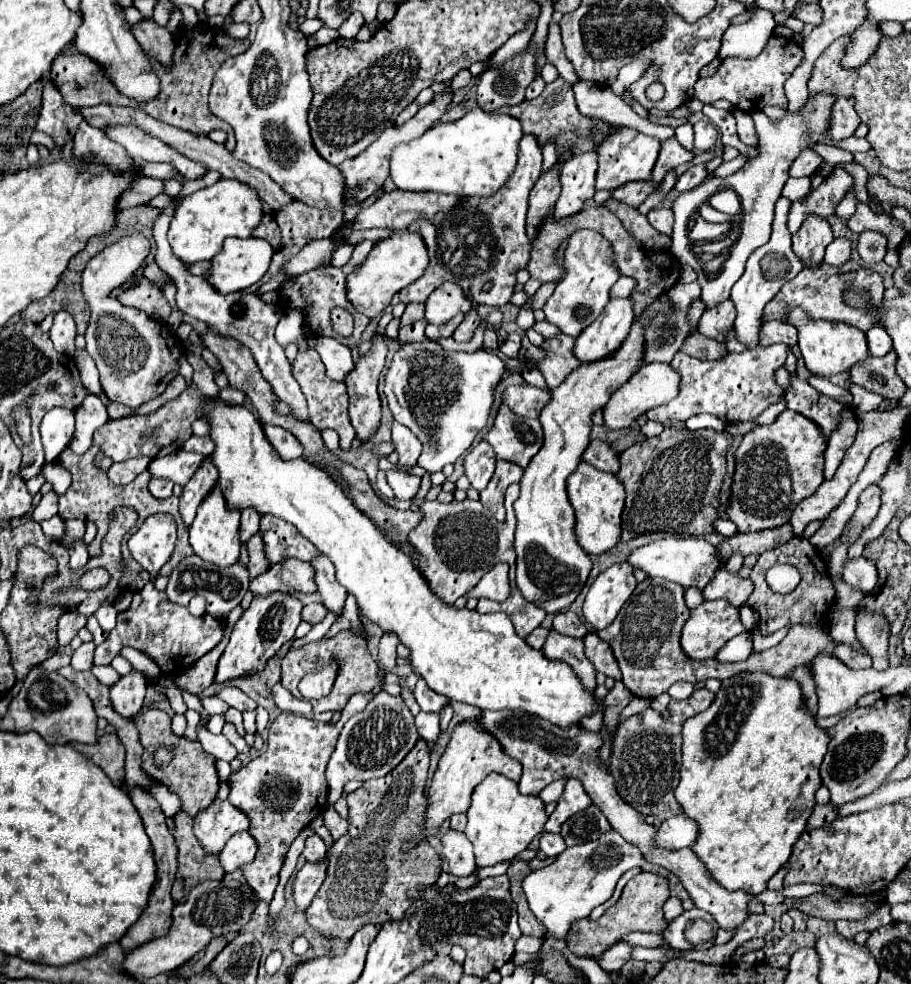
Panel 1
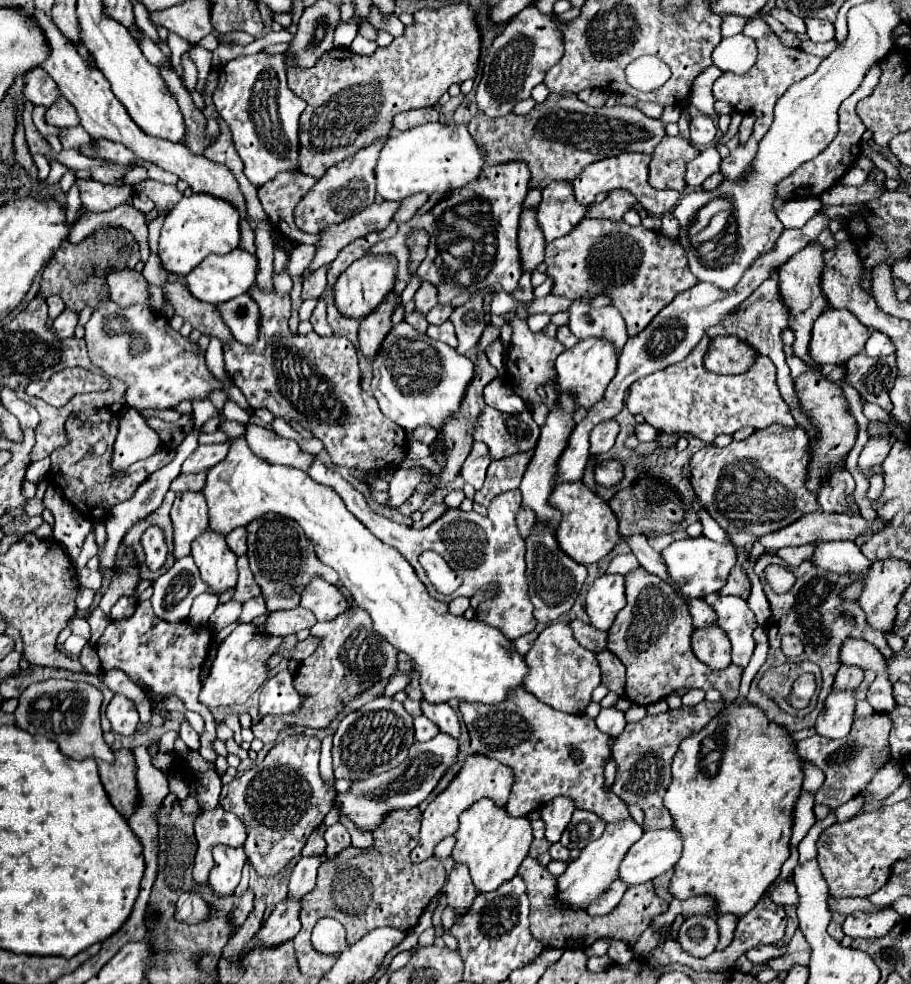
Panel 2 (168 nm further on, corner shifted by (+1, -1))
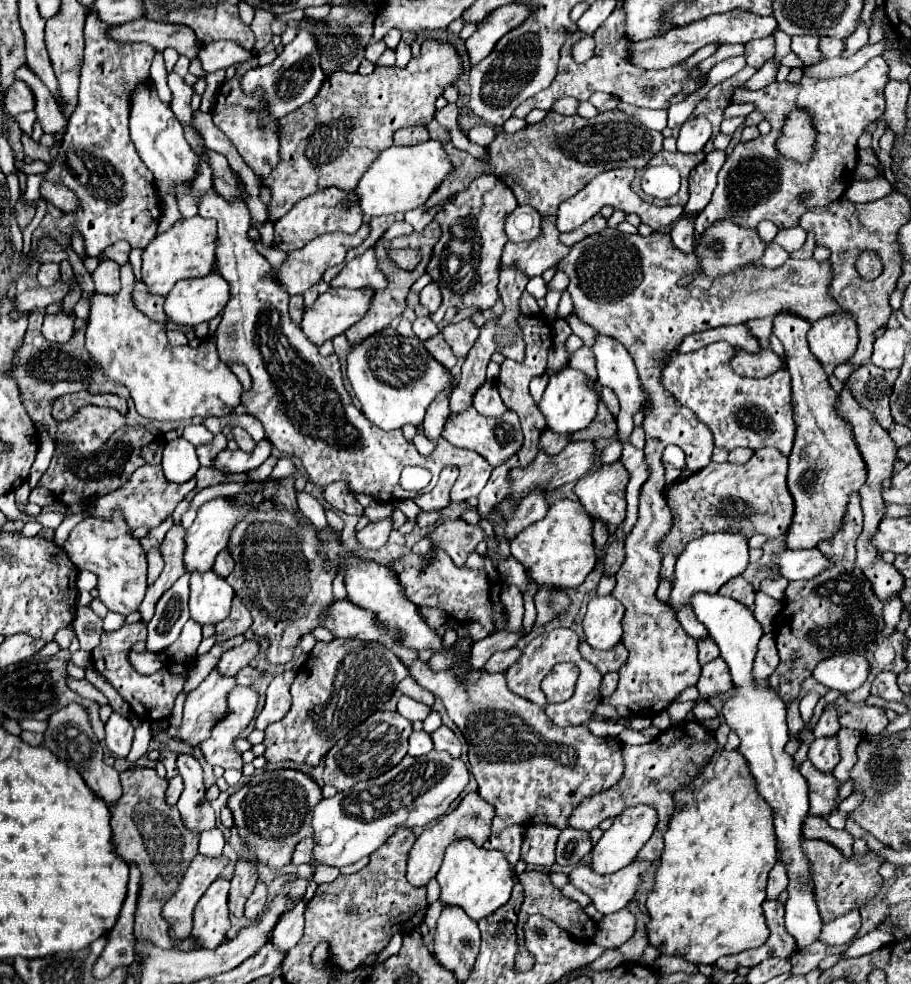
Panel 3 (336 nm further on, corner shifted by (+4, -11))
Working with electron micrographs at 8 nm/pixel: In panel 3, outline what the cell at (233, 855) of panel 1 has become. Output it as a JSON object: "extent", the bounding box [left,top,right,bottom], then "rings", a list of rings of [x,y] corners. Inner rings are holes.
{"extent":[193,878,231,948],"rings":[[[217,878],[203,898],[199,900],[195,914],[193,914],[193,936],[199,940],[203,948],[217,948],[231,926],[229,922],[229,908],[227,908],[227,898],[229,898],[229,878]]]}

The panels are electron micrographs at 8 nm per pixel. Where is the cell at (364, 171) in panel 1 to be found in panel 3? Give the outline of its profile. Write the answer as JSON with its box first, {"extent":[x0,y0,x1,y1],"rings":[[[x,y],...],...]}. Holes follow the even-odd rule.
{"extent":[273,188,363,252],"rings":[[[325,188],[317,194],[301,200],[283,218],[277,220],[273,246],[283,252],[291,252],[291,250],[303,248],[309,240],[313,240],[321,234],[327,234],[327,232],[343,230],[345,234],[353,234],[355,230],[359,230],[361,224],[363,224],[363,210],[359,206],[357,192],[355,190],[345,192],[341,188]]]}

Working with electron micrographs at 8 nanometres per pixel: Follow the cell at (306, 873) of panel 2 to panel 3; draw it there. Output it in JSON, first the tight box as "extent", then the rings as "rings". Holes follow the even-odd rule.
{"extent":[271,898,305,952],"rings":[[[299,898],[299,902],[295,902],[295,906],[289,908],[289,912],[283,912],[283,916],[271,932],[271,940],[275,940],[275,946],[283,948],[283,952],[293,948],[303,936],[305,906],[305,898]]]}

